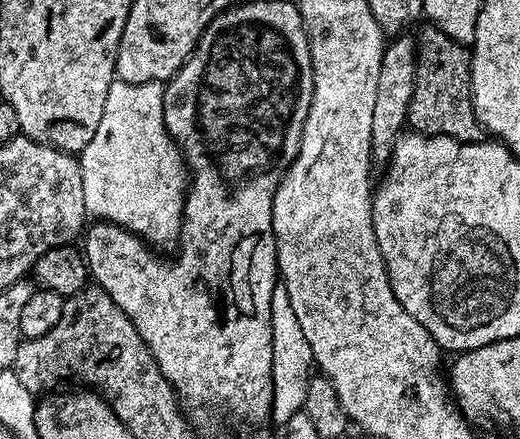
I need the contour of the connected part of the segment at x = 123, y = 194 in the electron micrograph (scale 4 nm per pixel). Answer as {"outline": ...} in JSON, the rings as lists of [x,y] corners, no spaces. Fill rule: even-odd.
{"outline":[[[116,79],[115,83],[109,86],[109,94],[103,107],[101,122],[97,125],[97,134],[93,134],[89,146],[85,146],[85,150],[78,153],[77,156],[81,170],[81,186],[85,186],[85,210],[88,217],[99,222],[116,224],[118,228],[123,228],[127,232],[134,232],[141,237],[144,244],[155,250],[163,250],[159,248],[167,248],[170,244],[171,247],[178,245],[179,233],[183,231],[183,204],[187,200],[189,187],[189,169],[183,159],[182,152],[179,151],[175,141],[168,134],[163,121],[163,90],[164,85],[158,80],[144,84],[126,84],[123,80]]]}

